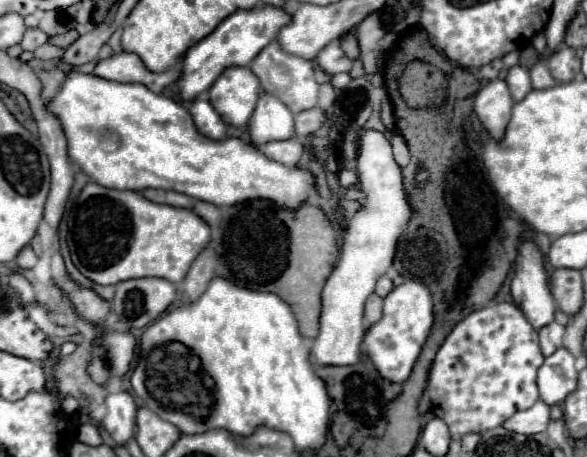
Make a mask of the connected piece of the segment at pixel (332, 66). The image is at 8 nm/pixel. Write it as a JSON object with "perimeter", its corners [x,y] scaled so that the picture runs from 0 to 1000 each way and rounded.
{"perimeter":[[[562,90],[562,98],[545,107],[545,116],[538,125],[538,138],[559,164],[569,164],[569,160],[579,160],[579,155],[596,155],[596,147],[600,147],[600,133],[586,120],[586,112],[579,103],[579,90]]]}

